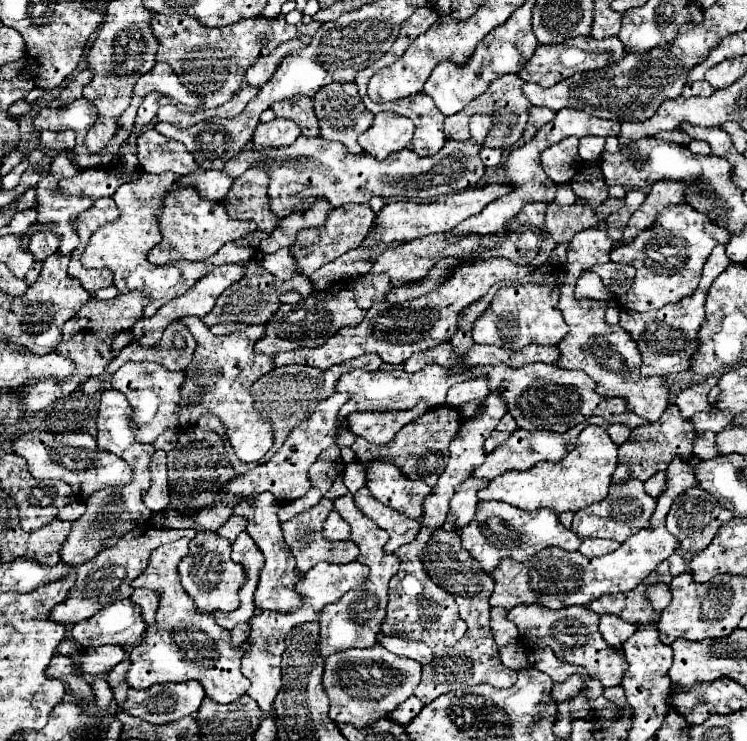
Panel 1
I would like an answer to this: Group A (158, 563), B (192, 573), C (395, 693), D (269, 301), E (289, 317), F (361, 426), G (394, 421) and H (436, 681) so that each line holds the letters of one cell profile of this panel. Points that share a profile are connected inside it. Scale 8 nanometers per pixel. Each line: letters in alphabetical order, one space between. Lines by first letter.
A
B
C
D
E
F G
H

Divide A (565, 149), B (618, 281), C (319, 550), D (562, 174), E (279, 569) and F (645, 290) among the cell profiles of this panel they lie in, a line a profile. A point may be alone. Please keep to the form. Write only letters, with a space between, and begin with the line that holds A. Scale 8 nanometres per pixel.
A D
B
C
E
F

